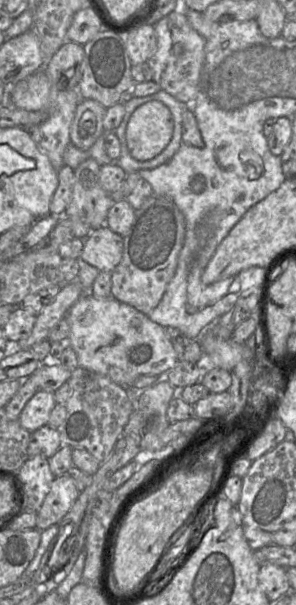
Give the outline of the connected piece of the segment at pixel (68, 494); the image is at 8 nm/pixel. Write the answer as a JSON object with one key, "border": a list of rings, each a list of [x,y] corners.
{"border":[[[70,475],[56,477],[36,512],[36,529],[42,531],[58,523],[69,512],[79,495],[77,485]]]}

